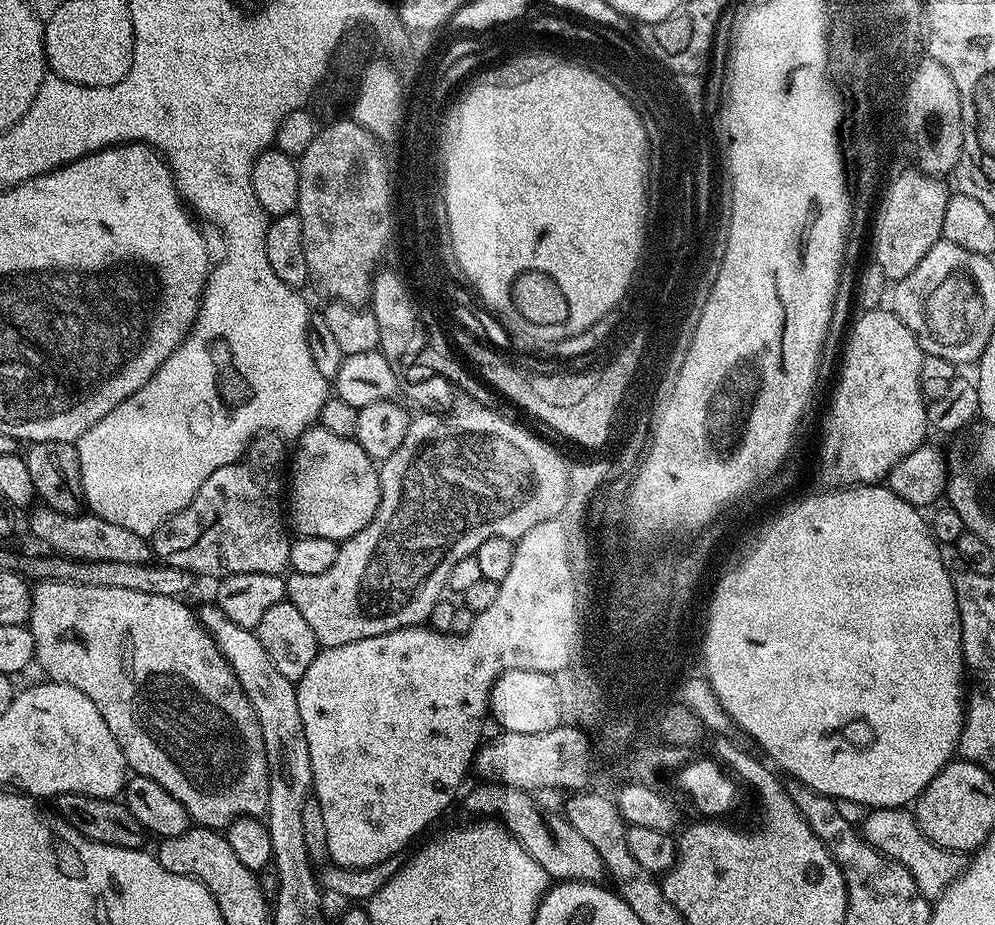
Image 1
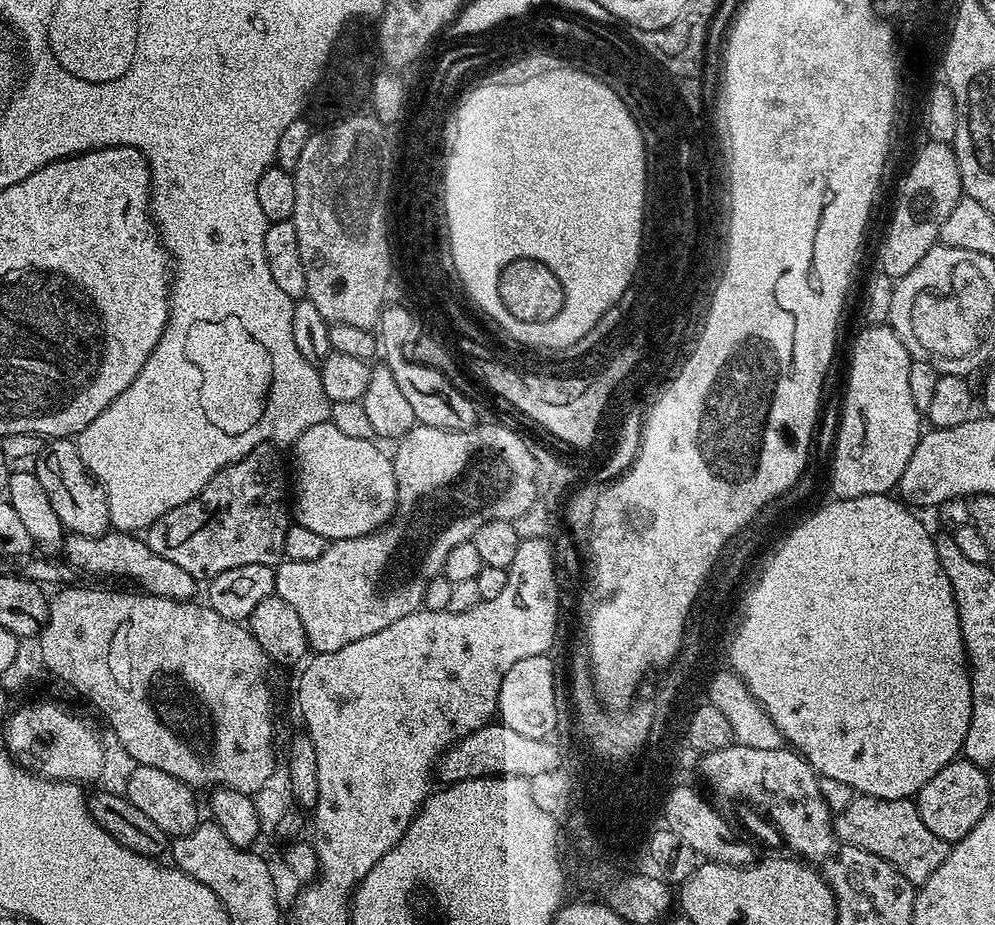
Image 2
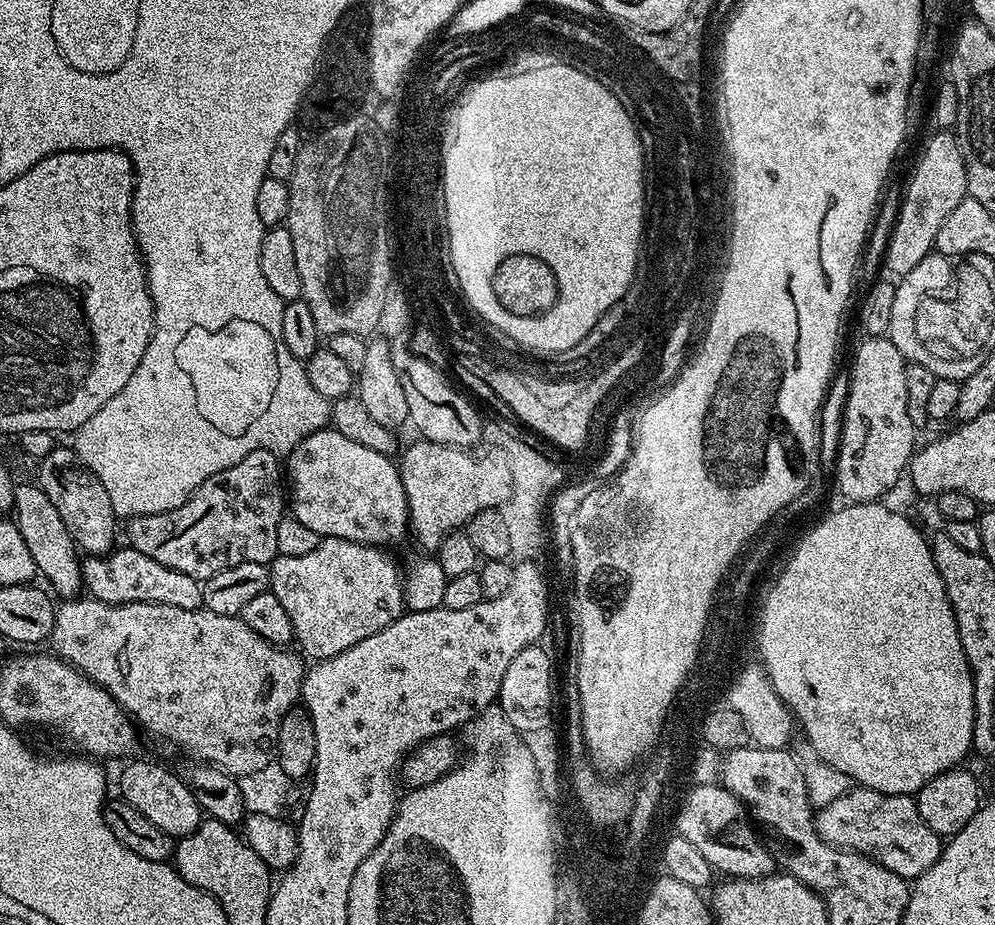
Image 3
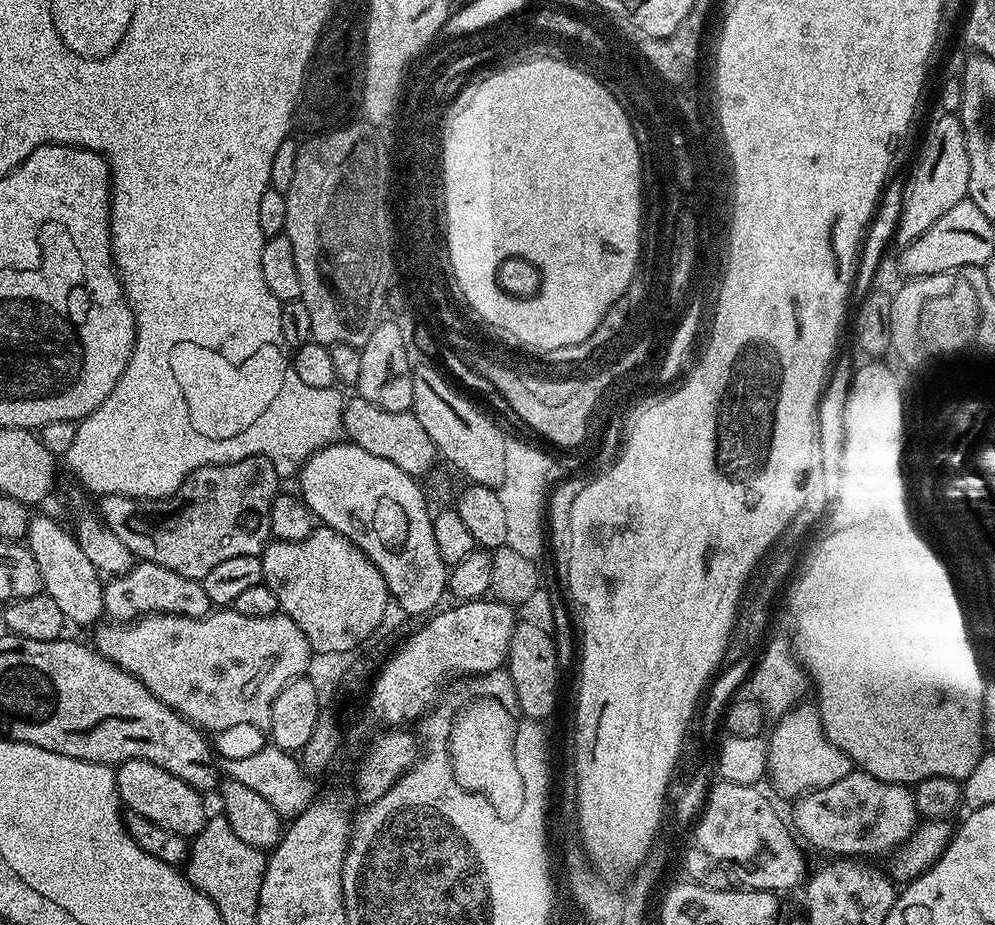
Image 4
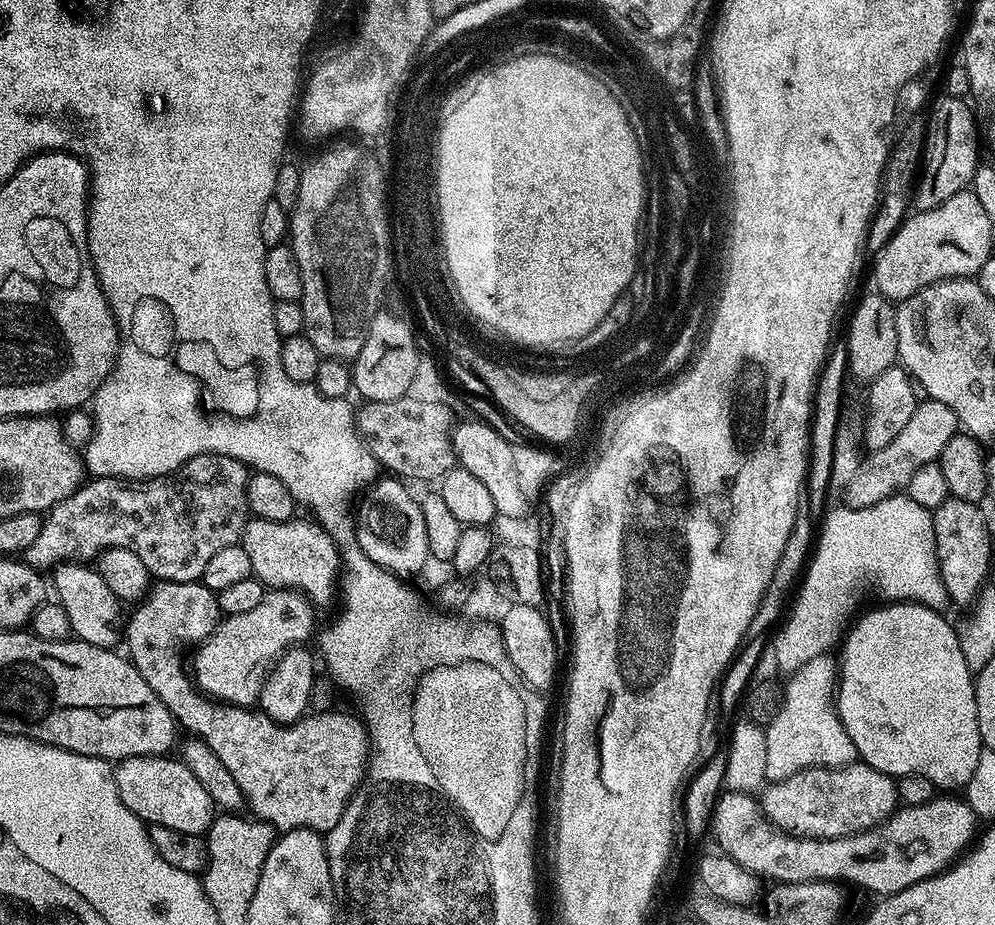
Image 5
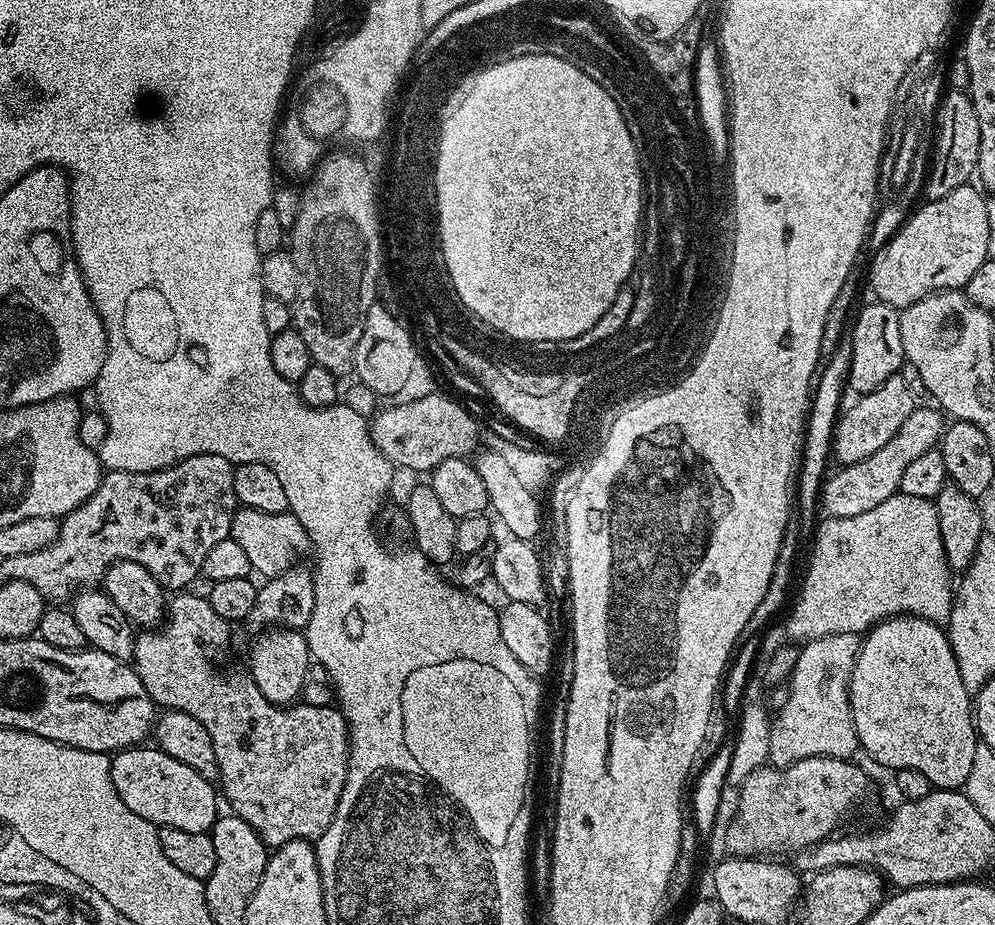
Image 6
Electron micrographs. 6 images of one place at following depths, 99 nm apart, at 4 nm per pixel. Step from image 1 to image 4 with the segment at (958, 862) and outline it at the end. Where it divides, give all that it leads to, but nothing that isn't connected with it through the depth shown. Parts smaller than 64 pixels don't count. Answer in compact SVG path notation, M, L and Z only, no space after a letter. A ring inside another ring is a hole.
M859 770L846 774L834 786L804 793L795 804L790 819L795 835L809 849L829 852L827 855L832 858L887 857L905 844L918 827L911 787L887 784Z

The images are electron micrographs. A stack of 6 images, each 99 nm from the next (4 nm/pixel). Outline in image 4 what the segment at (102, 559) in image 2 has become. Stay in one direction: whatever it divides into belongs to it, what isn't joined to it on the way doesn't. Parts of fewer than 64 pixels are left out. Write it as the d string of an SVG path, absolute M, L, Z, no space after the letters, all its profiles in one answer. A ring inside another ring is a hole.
M154 562L133 563L129 572L111 577L103 587L104 611L116 622L131 622L153 614L207 616L214 608L201 581L182 578L182 574L174 574L174 570Z

